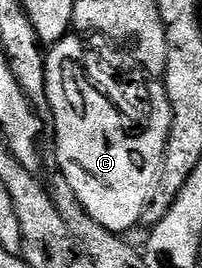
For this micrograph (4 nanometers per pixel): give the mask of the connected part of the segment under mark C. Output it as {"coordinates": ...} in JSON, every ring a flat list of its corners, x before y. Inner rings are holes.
{"coordinates":[[70,35,64,37,58,45,48,50,45,58,45,100,47,109,53,112,53,137,57,140,57,165,61,168,60,176,75,191,75,199,107,231,118,235,128,234,128,229,142,224,141,216,155,191,155,183,161,174,161,164,165,162,165,148,169,138,169,130,173,122,171,103,167,99,167,91,164,87,158,88,155,92,155,99,158,100,156,107,157,117,152,118,153,131,145,134,139,139,127,139,125,135,117,135,117,125,121,113,115,107,110,107,101,100,99,91,95,91,91,81,85,74,85,41,80,36]]}

